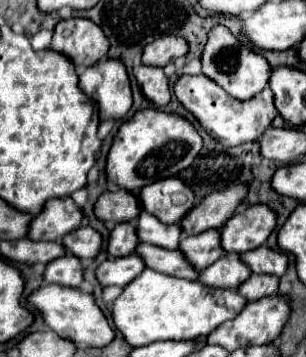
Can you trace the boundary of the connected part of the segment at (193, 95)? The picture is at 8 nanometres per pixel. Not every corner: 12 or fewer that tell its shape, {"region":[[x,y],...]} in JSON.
{"region":[[205,75],[175,95],[225,147],[257,141],[277,117],[271,89],[229,97]]}

